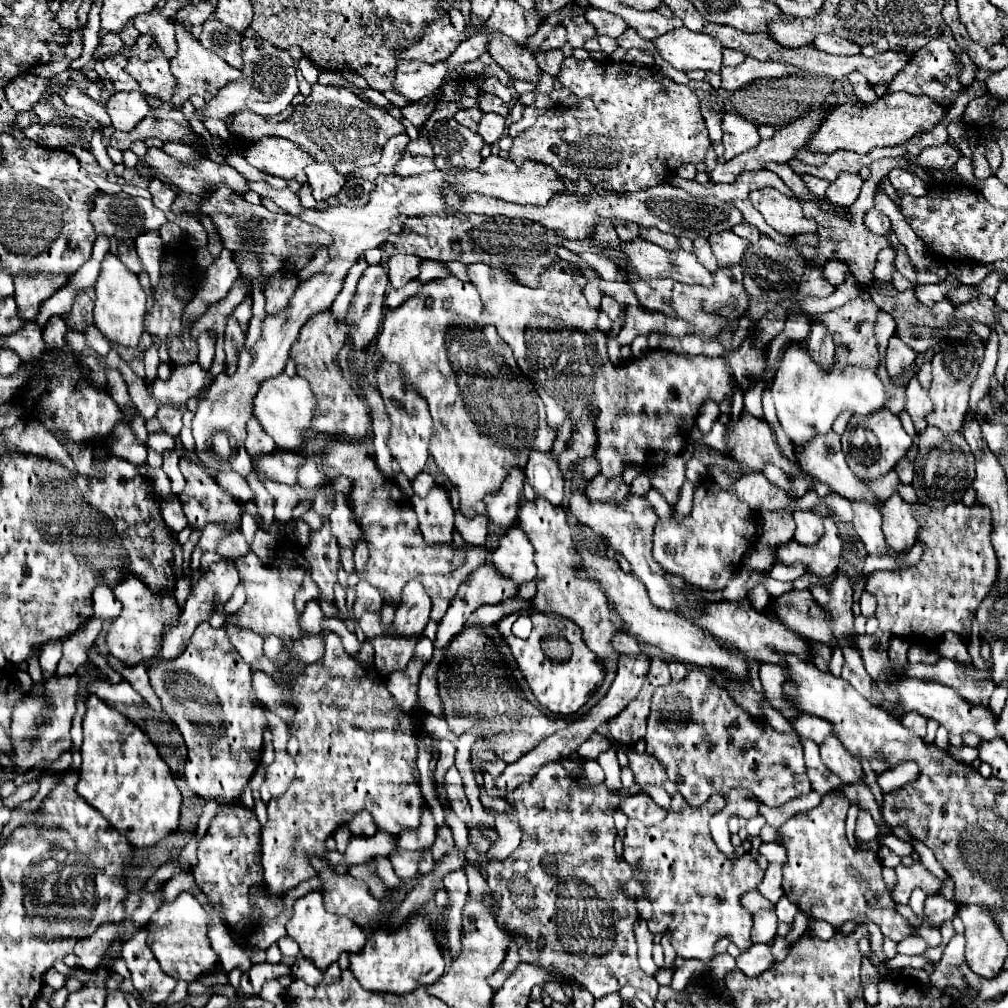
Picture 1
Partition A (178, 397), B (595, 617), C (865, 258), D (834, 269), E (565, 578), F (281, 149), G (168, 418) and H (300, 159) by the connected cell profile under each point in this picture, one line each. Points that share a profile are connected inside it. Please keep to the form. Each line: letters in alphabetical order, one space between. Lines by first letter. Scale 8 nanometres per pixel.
A
B E
C
D
F H
G

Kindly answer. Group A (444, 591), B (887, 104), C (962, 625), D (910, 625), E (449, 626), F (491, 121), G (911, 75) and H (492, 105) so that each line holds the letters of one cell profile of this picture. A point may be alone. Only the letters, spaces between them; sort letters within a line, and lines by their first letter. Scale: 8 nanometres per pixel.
A
B
C D
E
F
G
H

